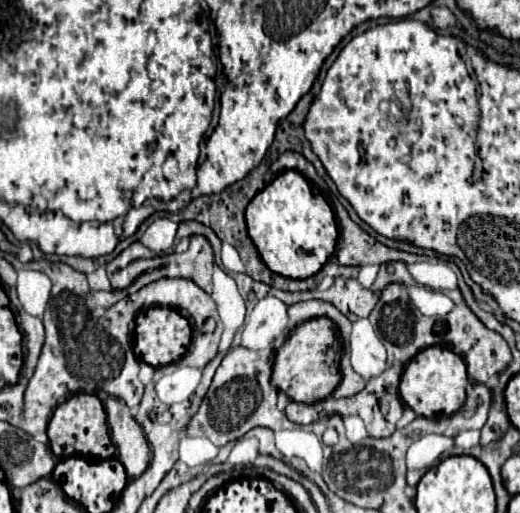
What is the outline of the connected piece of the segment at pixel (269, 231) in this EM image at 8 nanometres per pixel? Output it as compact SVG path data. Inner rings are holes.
M283 171L247 205L247 229L265 265L291 279L307 279L321 271L337 245L335 213L299 171Z

